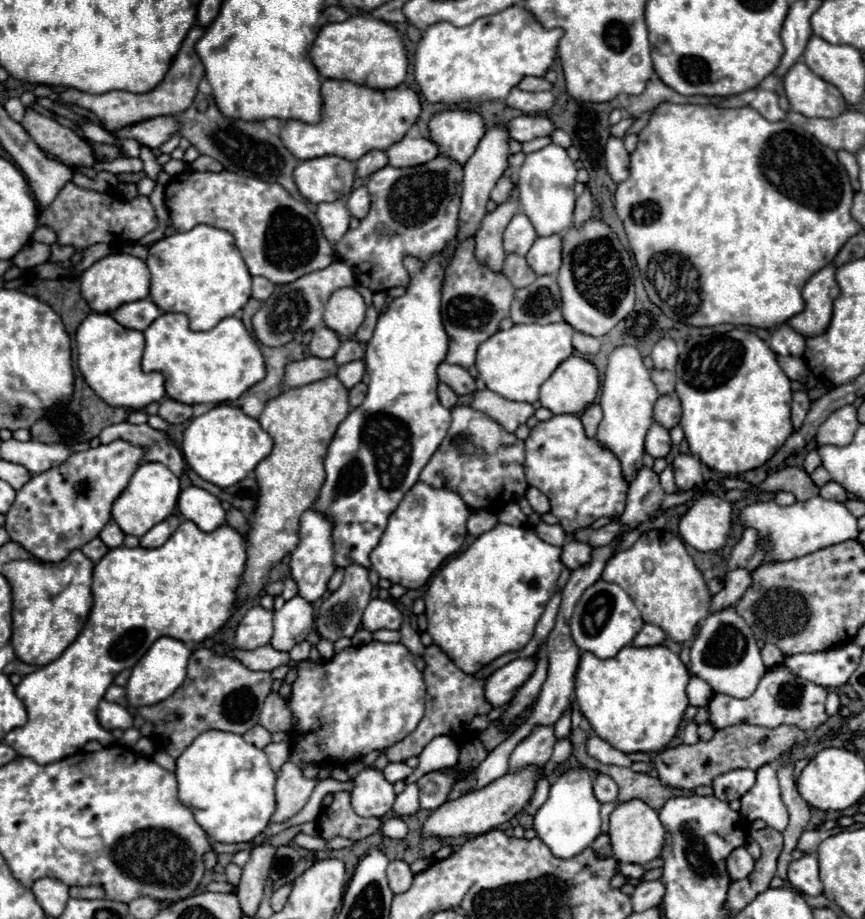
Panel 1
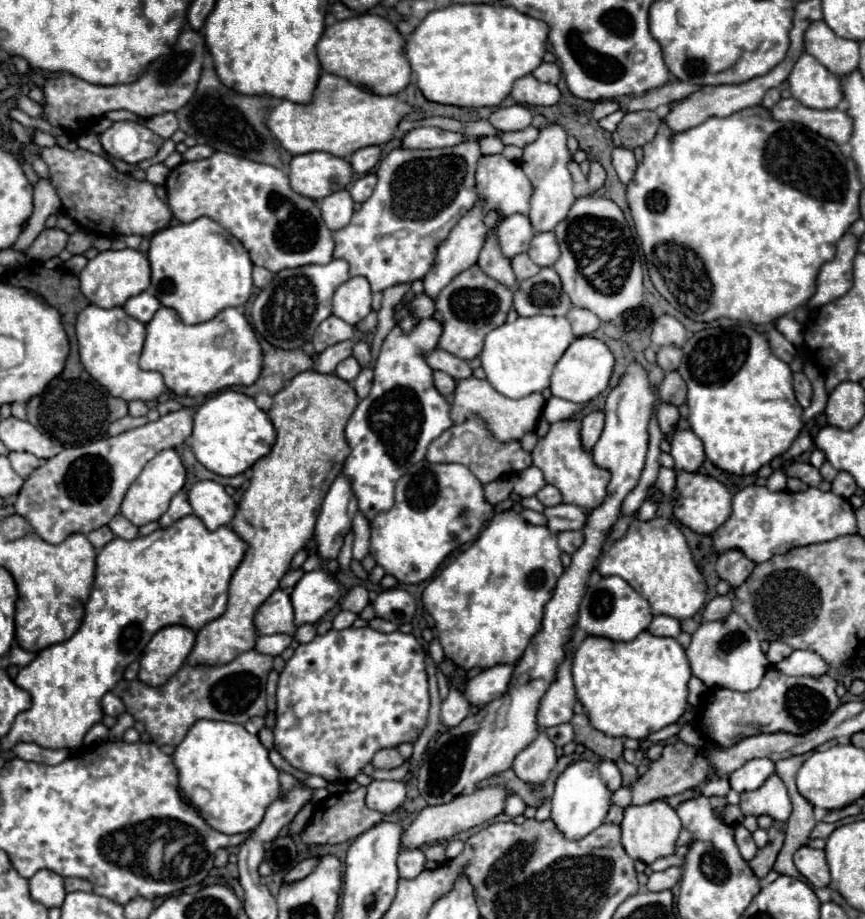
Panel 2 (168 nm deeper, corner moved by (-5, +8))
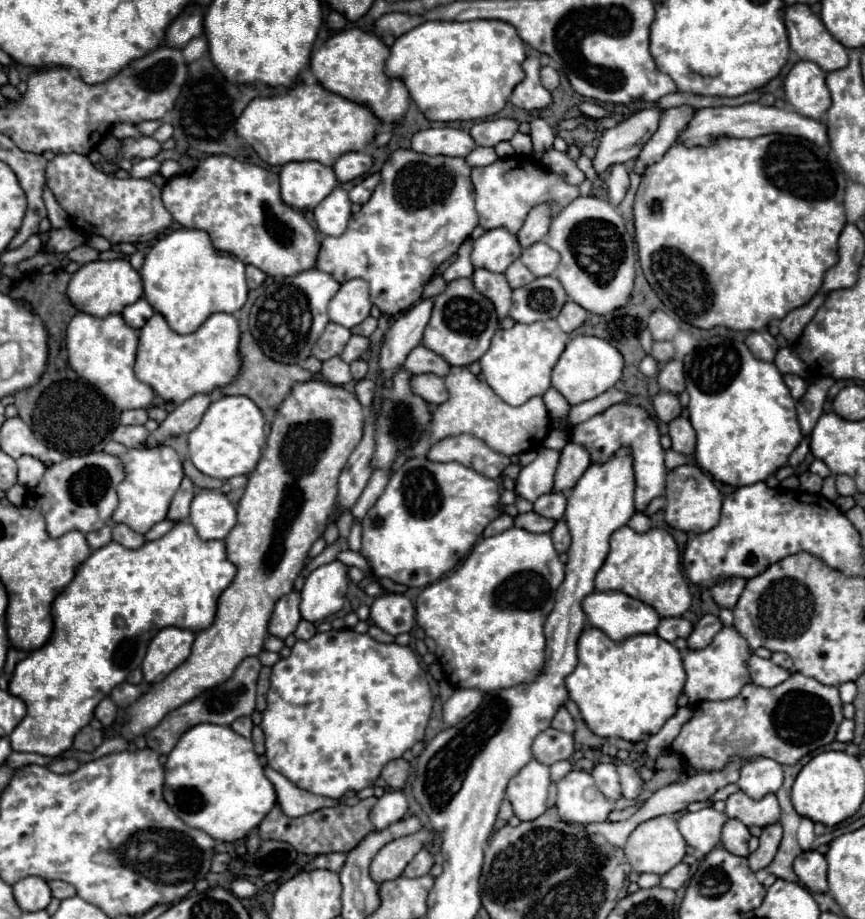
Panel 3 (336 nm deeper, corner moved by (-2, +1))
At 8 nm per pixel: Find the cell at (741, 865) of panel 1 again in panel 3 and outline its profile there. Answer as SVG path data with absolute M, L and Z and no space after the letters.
M728 819L722 827L722 845L734 855L746 857L748 855L748 839L750 831L748 827L738 819Z

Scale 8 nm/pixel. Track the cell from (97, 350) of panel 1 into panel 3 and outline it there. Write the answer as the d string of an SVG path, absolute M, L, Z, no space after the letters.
M76 313L68 323L66 351L70 367L88 383L98 387L120 411L150 407L154 391L136 379L134 357L138 347L138 331L128 327L120 315L94 317L88 313Z

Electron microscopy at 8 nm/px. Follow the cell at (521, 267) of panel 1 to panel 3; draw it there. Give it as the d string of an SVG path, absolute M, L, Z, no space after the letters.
M516 259L516 261L504 271L504 277L508 279L508 283L510 283L512 289L524 287L526 283L532 283L532 281L534 281L534 275L524 267L524 263L522 263L520 259Z

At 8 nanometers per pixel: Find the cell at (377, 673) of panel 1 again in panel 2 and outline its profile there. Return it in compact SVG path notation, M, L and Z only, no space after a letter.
M371 628L329 630L309 644L299 644L279 678L275 750L295 768L319 774L329 782L353 780L373 754L381 748L395 748L401 742L415 742L425 728L429 712L429 690L425 654L413 634L383 634Z

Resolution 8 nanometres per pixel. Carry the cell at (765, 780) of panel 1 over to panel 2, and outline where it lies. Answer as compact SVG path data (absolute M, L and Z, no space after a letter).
M771 774L765 784L753 792L743 792L739 802L741 812L747 816L761 816L767 814L773 820L785 822L791 812L791 800L783 780L777 774Z

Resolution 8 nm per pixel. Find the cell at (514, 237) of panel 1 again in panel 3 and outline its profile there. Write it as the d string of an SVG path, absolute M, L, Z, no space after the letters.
M500 227L500 229L486 231L482 237L474 241L470 259L474 269L504 273L506 267L520 257L520 253L522 253L522 247L518 245L516 235Z

